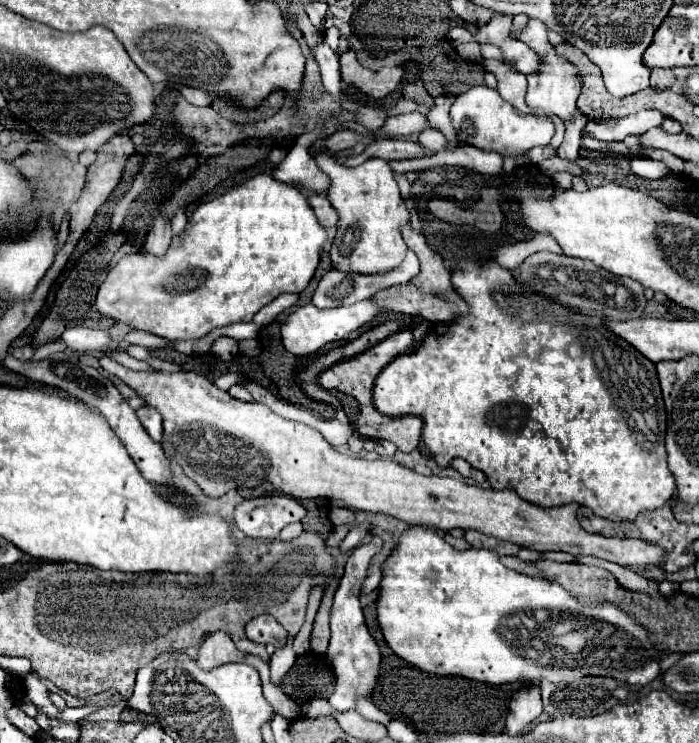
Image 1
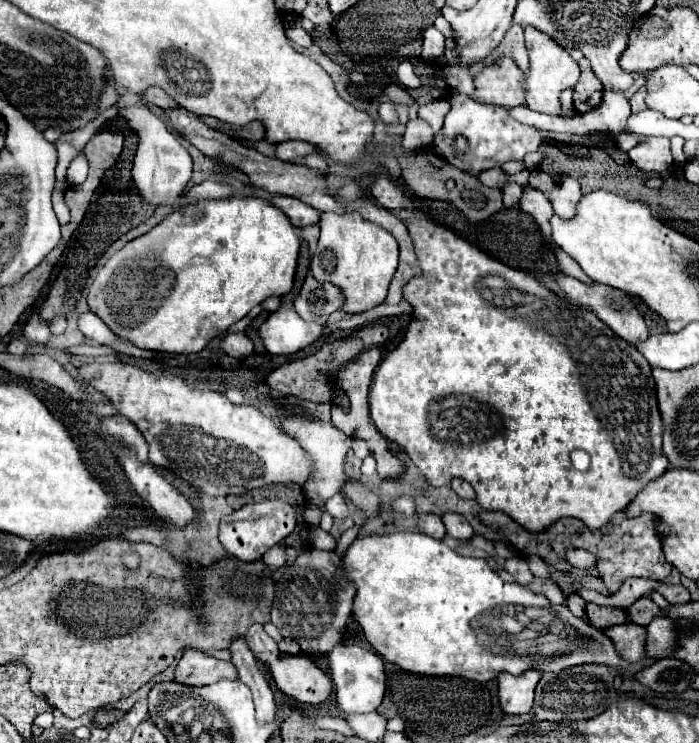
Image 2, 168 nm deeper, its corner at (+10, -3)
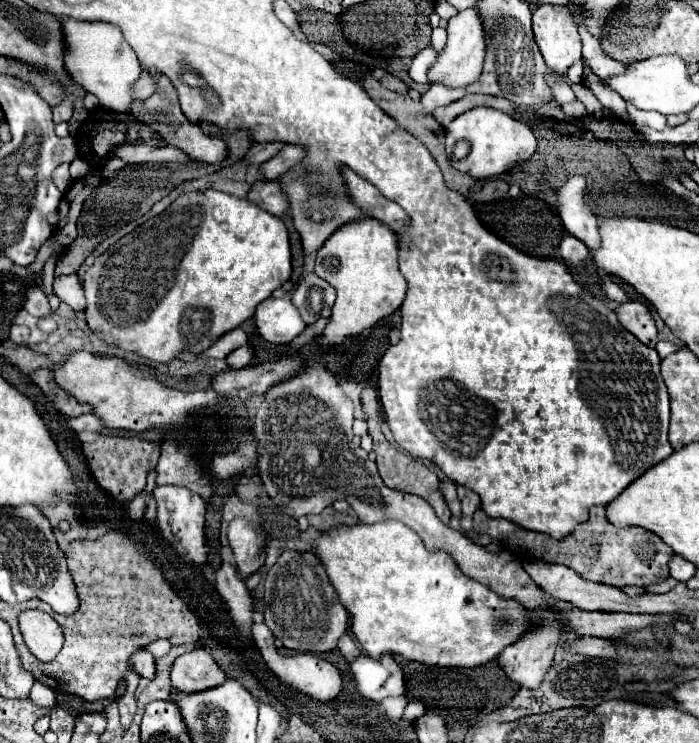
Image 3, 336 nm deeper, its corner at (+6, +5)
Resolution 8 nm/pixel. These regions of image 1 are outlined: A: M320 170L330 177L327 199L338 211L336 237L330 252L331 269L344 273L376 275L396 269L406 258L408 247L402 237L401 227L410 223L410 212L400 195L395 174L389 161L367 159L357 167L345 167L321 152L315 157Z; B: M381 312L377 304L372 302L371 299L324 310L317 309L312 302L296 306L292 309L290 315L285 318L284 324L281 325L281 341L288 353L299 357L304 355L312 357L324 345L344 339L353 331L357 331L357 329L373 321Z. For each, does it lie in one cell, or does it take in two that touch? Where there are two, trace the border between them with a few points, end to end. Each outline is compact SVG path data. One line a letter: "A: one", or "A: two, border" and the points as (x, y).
A: one
B: one

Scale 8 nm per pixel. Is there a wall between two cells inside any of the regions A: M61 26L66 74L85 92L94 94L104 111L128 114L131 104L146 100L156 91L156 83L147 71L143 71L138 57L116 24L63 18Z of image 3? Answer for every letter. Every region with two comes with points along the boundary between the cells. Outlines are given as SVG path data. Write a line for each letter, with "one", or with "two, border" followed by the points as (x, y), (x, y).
A: two, border (142, 70), (130, 86), (132, 94), (138, 101)

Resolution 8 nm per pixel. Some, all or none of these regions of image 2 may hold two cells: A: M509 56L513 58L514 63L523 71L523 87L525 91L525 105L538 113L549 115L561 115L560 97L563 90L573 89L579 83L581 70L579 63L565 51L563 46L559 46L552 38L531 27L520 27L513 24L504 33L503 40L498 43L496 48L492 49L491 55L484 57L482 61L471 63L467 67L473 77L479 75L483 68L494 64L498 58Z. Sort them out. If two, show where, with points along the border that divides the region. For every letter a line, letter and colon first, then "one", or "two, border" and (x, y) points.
A: two, border (523, 27), (524, 47), (528, 59), (528, 67), (523, 71)

